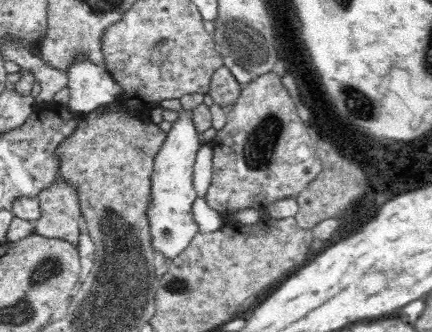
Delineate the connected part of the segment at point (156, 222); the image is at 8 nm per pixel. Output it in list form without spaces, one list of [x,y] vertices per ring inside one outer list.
[[[179,111],[180,117],[174,122],[172,129],[167,132],[167,138],[161,145],[159,152],[153,161],[153,173],[151,174],[150,207],[148,207],[148,224],[152,226],[152,238],[156,241],[156,249],[164,257],[174,258],[179,256],[190,243],[194,236],[200,233],[198,224],[192,214],[192,203],[197,197],[204,197],[208,193],[212,181],[213,149],[210,143],[202,144],[196,126],[192,123],[189,113]]]

